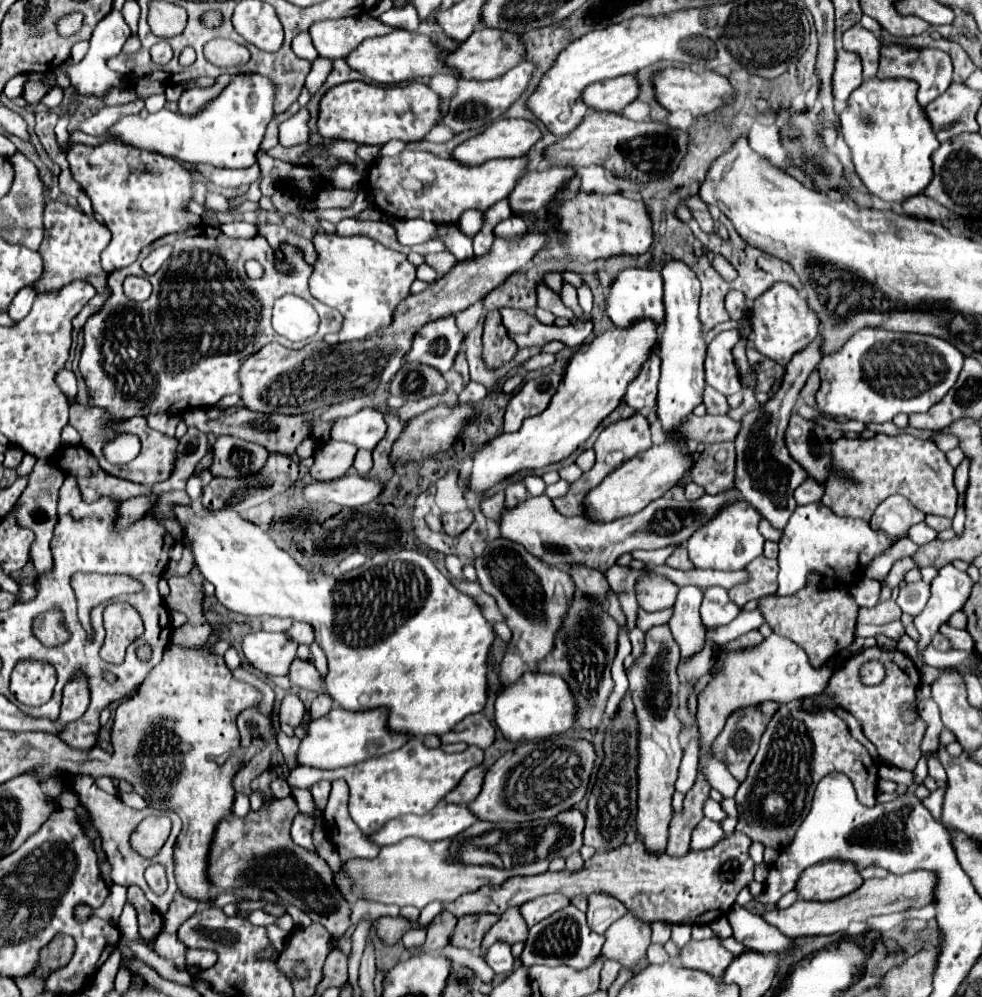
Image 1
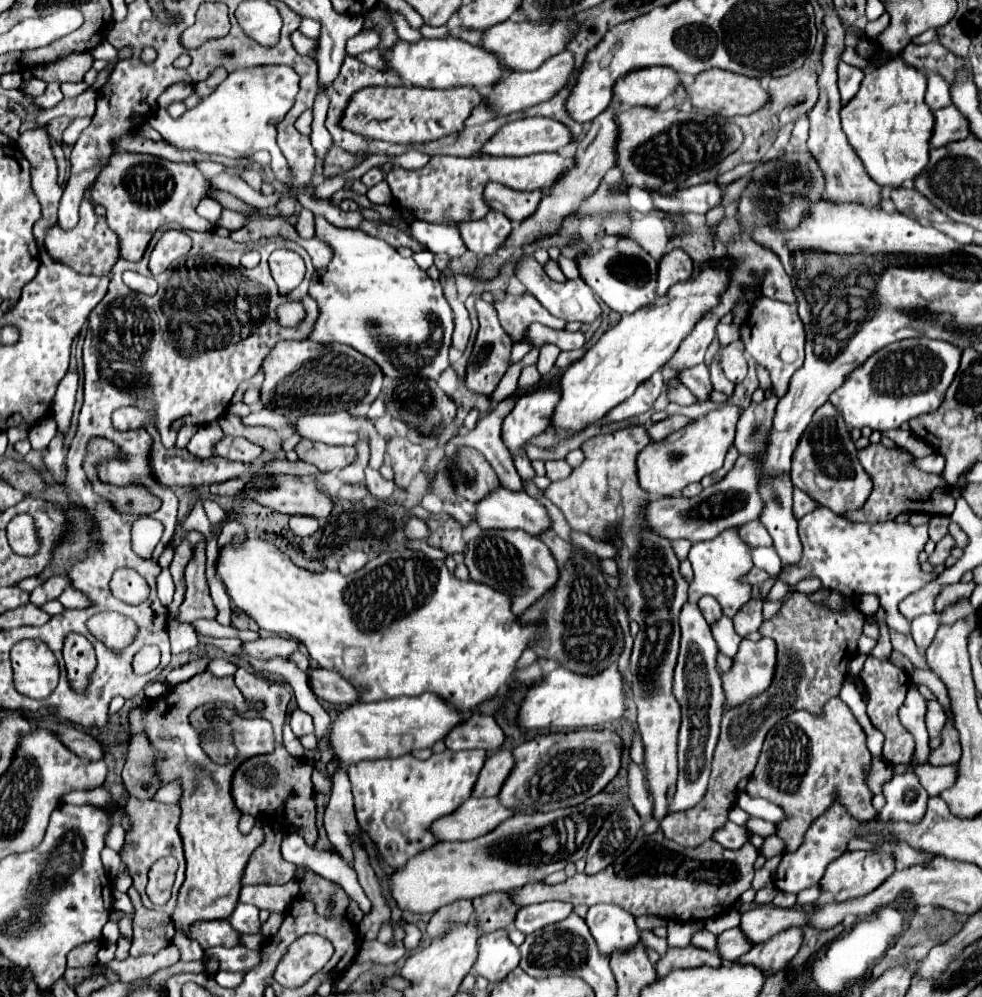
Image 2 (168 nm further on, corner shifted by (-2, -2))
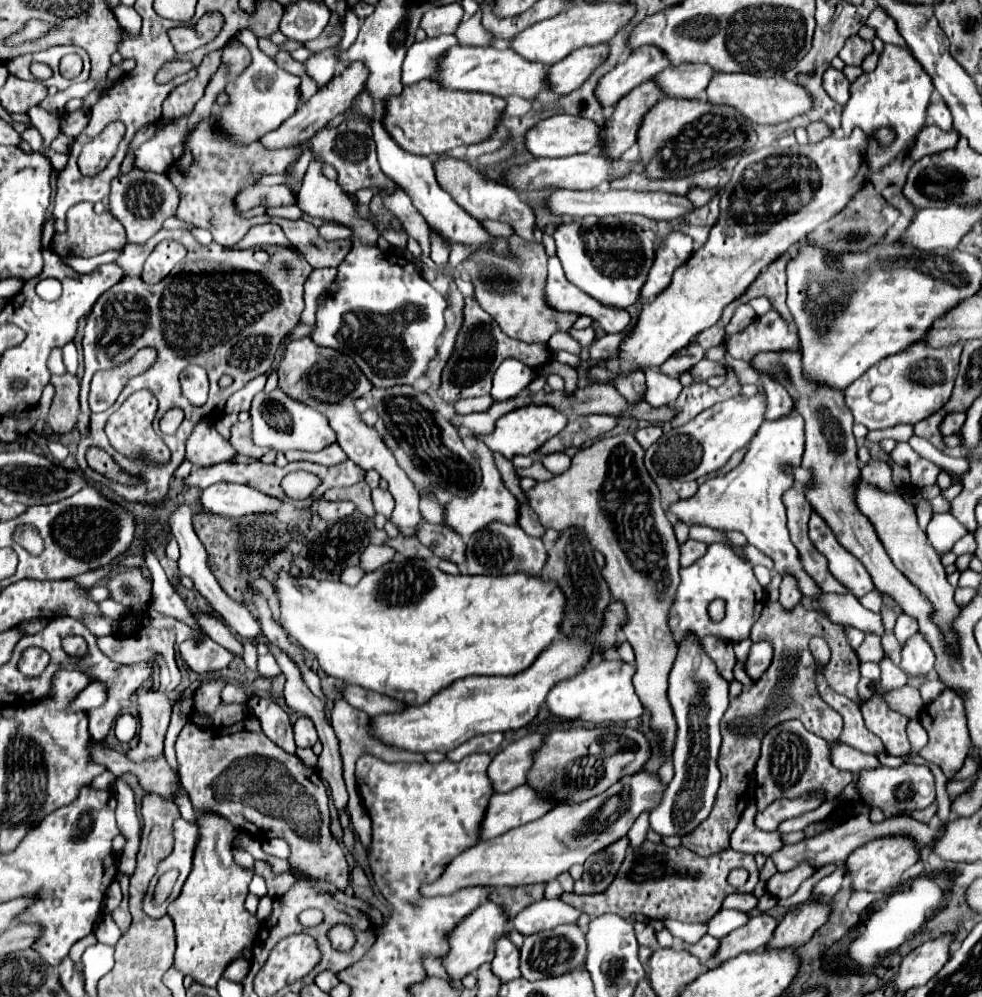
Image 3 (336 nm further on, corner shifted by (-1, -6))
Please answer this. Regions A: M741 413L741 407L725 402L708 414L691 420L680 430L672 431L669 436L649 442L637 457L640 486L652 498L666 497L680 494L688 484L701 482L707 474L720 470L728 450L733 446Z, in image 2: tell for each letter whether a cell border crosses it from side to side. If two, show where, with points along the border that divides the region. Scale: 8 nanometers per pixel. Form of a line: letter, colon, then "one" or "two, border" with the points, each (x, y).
A: one

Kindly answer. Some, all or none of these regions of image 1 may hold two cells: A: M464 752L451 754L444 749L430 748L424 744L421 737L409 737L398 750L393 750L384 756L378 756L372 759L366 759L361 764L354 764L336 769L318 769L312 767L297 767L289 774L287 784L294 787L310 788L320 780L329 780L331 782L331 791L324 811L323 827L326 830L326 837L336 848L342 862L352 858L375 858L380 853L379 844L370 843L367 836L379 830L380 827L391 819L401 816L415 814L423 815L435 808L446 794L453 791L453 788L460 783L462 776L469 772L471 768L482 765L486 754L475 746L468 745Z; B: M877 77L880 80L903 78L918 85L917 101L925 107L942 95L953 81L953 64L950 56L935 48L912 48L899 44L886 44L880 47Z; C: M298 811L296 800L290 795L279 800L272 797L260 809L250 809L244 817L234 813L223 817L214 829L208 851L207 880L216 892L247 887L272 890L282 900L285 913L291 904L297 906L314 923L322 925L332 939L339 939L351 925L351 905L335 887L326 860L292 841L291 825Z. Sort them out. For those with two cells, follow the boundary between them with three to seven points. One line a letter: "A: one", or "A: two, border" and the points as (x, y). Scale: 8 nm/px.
A: two, border (331, 783), (335, 779), (340, 778), (347, 784), (349, 816), (366, 836)
B: one
C: one

